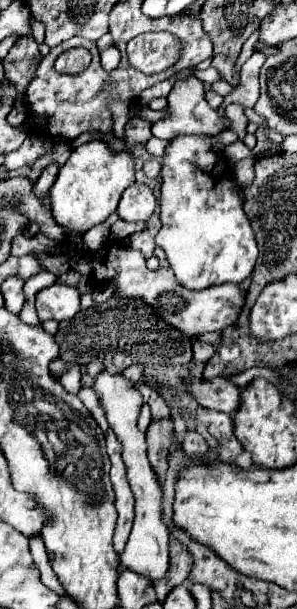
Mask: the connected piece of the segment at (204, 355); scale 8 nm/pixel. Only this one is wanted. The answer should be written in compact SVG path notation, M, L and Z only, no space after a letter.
M194 342L192 348L194 348L194 362L202 362L202 364L208 362L216 350L212 344L206 342Z

